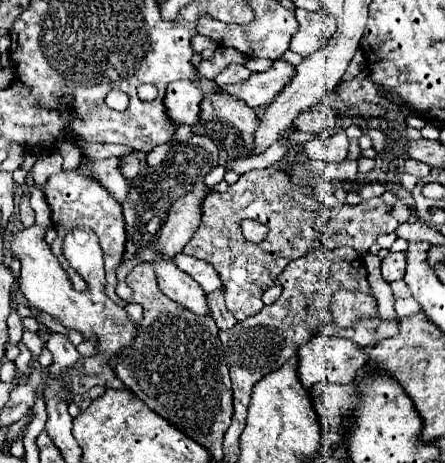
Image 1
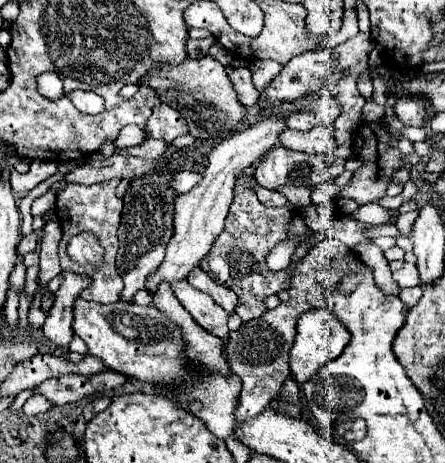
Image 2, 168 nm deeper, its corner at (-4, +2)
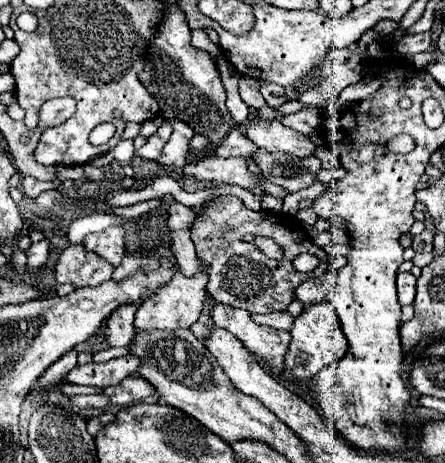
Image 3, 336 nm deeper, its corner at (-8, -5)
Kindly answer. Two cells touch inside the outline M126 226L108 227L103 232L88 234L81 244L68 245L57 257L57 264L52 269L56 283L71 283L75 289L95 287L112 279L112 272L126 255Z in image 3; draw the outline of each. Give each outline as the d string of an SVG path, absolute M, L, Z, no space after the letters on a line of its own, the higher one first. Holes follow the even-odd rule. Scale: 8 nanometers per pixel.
M121 226L90 233L83 239L83 246L116 267L126 255L125 231L126 226Z
M83 243L68 245L57 260L52 269L56 283L71 283L75 289L95 287L112 279L115 268L96 252L87 250Z

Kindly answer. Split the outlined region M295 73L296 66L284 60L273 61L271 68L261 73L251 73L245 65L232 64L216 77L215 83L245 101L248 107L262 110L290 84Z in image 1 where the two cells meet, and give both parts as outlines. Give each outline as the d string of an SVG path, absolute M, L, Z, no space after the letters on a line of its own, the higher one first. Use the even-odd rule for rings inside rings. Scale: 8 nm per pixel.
M276 60L270 69L261 73L251 73L247 81L225 86L224 89L228 94L245 101L248 107L262 110L290 84L295 73L296 66L284 60Z
M232 64L227 70L222 71L218 77L216 77L215 83L219 88L225 88L225 86L231 86L232 84L242 83L250 78L251 72L245 67L245 65Z

